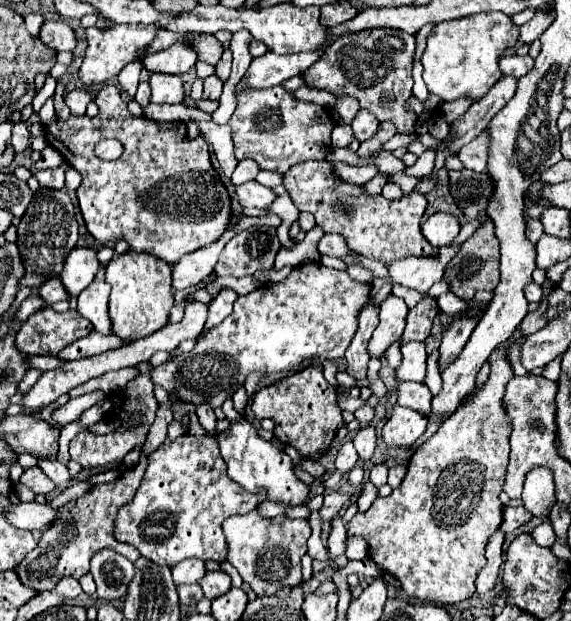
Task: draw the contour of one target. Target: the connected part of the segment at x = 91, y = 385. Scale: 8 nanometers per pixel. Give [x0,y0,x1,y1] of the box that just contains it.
[69,367,137,397]

